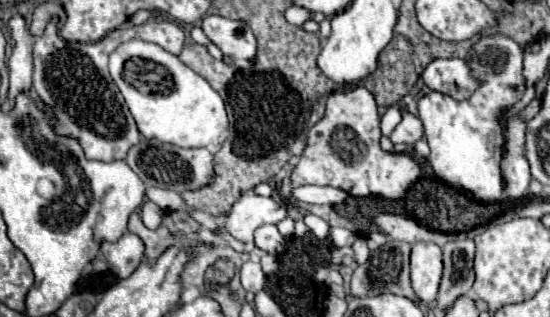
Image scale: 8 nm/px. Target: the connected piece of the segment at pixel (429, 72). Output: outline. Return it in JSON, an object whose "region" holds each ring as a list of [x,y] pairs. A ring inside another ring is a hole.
{"region":[[[434,59],[424,69],[422,79],[430,91],[450,95],[456,101],[468,99],[480,87],[466,59]]]}

